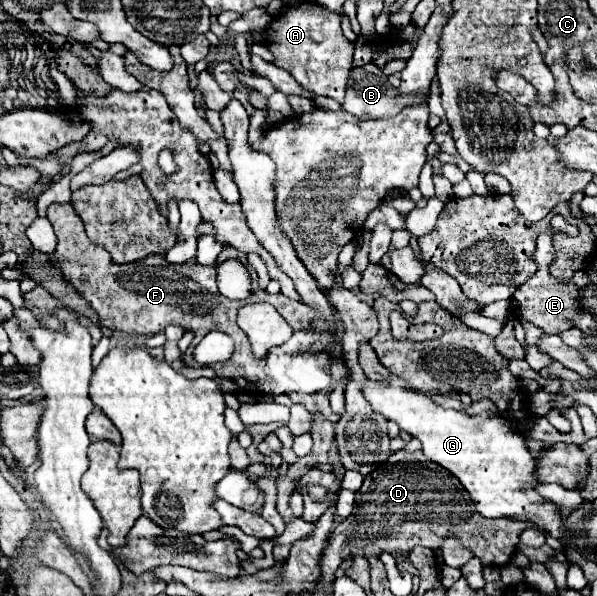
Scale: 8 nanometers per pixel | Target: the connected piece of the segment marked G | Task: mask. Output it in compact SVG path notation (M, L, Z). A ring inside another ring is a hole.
M368 380L364 396L376 412L386 416L386 420L394 420L402 430L418 438L422 442L424 456L432 458L462 482L466 492L470 492L470 498L476 504L480 516L506 516L532 522L554 538L566 540L568 532L564 526L564 514L554 502L542 498L536 492L536 486L540 484L536 476L536 460L526 448L524 438L520 438L516 426L508 424L508 420L502 416L470 416L458 410L448 410L434 404L422 392L412 392L374 380Z

